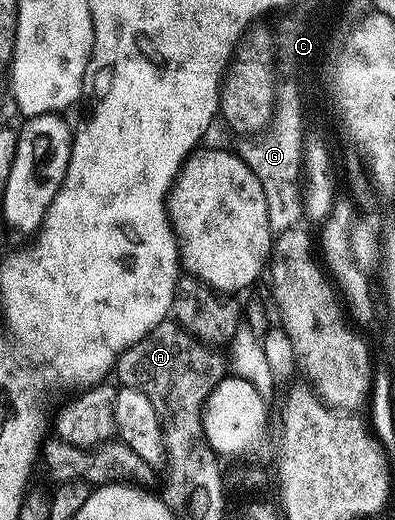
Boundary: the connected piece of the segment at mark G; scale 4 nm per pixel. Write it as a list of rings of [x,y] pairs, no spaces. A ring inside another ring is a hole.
[[[286,95],[278,96],[266,127],[255,134],[245,135],[238,147],[239,156],[244,159],[246,166],[250,166],[250,170],[254,170],[258,182],[262,182],[262,194],[266,194],[266,218],[270,218],[273,234],[297,227],[304,216],[304,205],[300,201],[306,139],[304,127],[306,121],[302,107]]]

